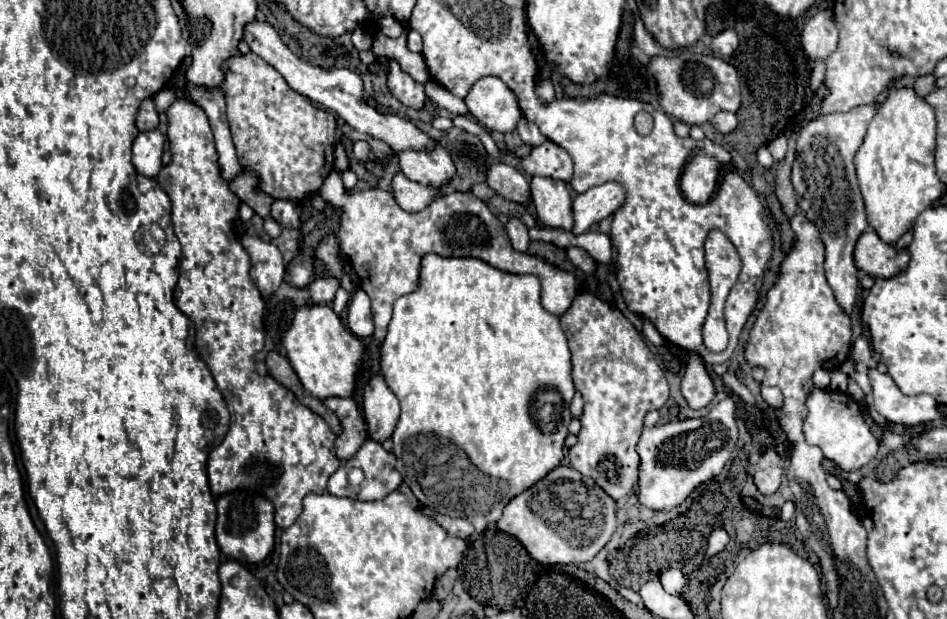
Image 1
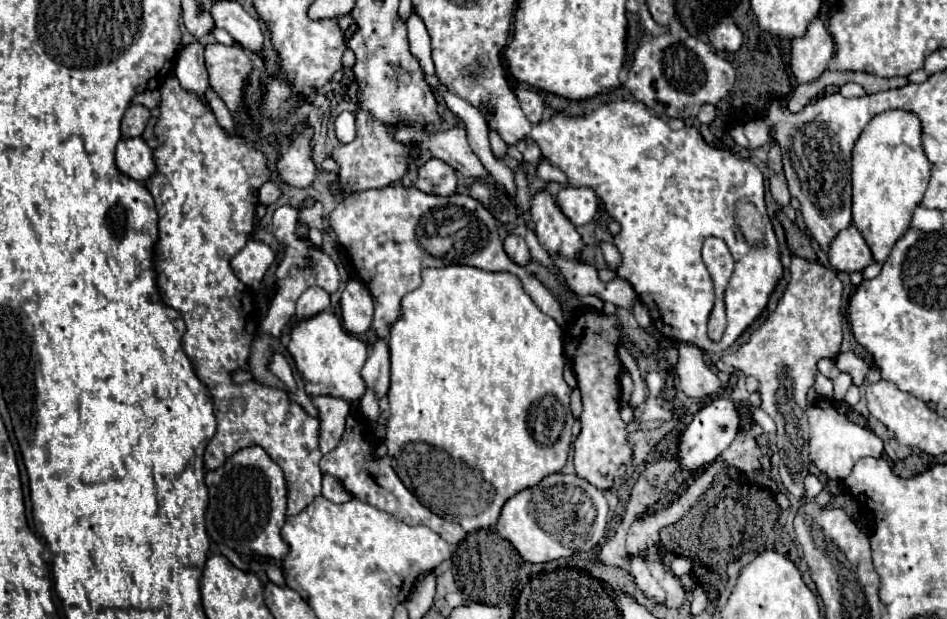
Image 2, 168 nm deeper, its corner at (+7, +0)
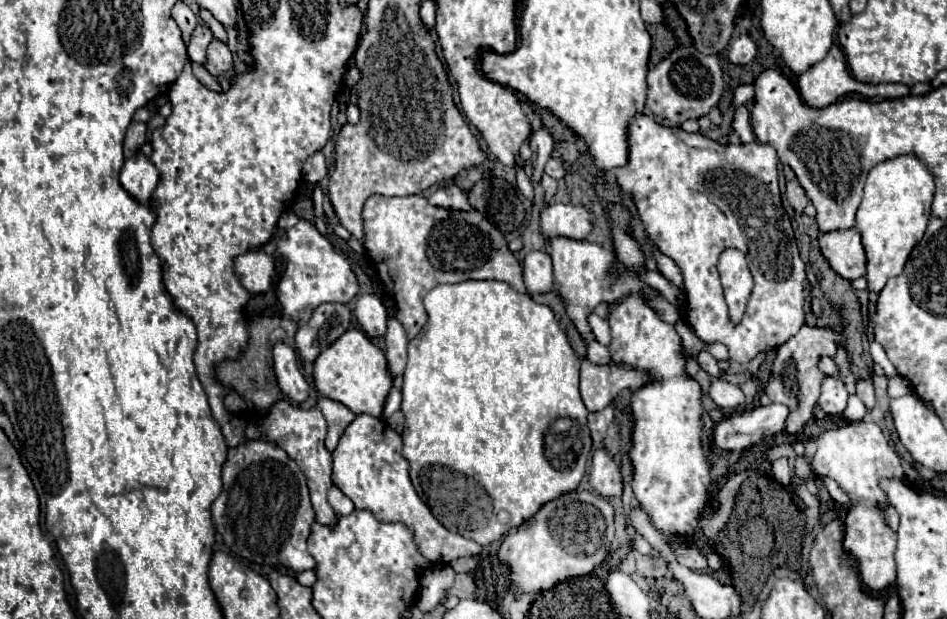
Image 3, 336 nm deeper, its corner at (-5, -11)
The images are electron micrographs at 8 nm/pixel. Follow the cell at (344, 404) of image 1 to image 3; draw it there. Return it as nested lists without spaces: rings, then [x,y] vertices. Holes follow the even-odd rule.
[[[319,397],[317,403],[315,403],[315,407],[321,409],[323,415],[325,415],[325,419],[327,419],[329,431],[327,431],[325,445],[327,445],[329,451],[333,451],[333,449],[337,447],[339,437],[341,437],[343,431],[347,429],[347,425],[355,419],[355,413],[349,411],[343,403],[333,401],[333,399],[327,399],[327,397]]]

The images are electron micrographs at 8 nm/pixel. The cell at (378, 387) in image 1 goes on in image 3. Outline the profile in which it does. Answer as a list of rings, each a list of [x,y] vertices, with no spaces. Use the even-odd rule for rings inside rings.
[[[395,317],[387,319],[387,333],[385,333],[385,355],[389,361],[389,371],[391,375],[401,375],[405,371],[405,363],[407,363],[407,335],[405,329],[401,327],[401,323]]]

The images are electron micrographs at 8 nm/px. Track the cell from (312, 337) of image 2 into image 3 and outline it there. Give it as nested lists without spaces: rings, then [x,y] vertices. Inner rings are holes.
[[[349,329],[347,333],[343,333],[329,349],[325,349],[317,357],[313,365],[313,377],[319,395],[343,403],[355,415],[367,413],[379,417],[393,387],[393,377],[389,373],[385,353],[377,345],[373,345],[369,337],[359,329]]]

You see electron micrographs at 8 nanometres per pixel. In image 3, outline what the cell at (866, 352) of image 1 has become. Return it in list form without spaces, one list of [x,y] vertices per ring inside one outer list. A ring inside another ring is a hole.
[[[861,379],[857,383],[857,397],[865,403],[867,409],[873,409],[875,407],[875,387],[869,379]]]

